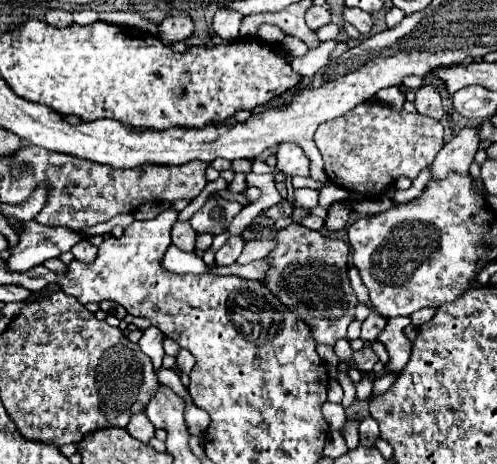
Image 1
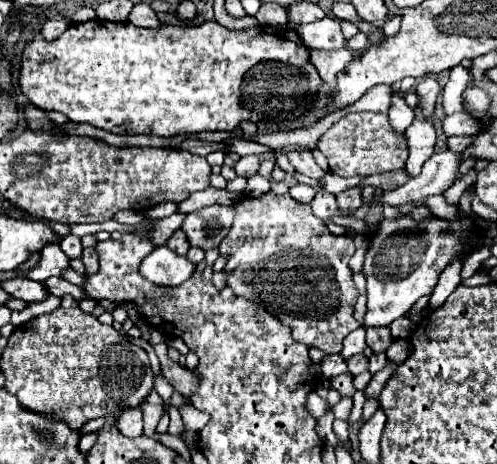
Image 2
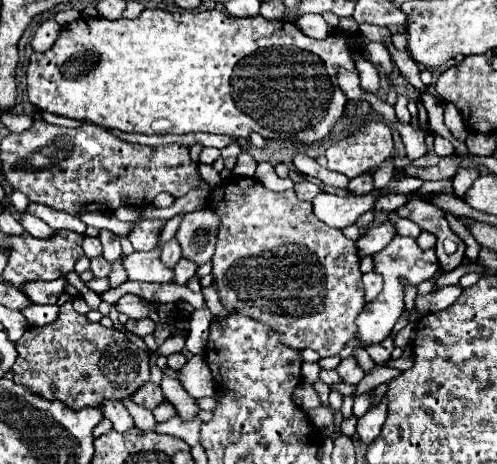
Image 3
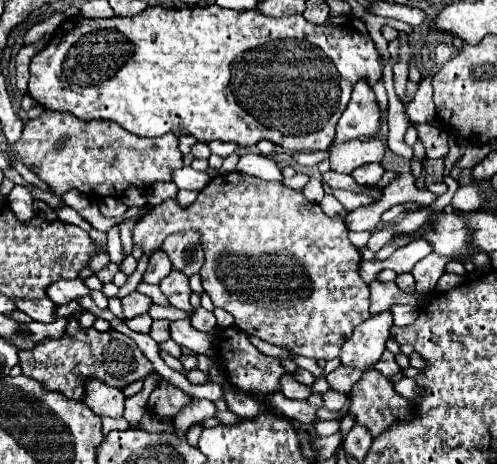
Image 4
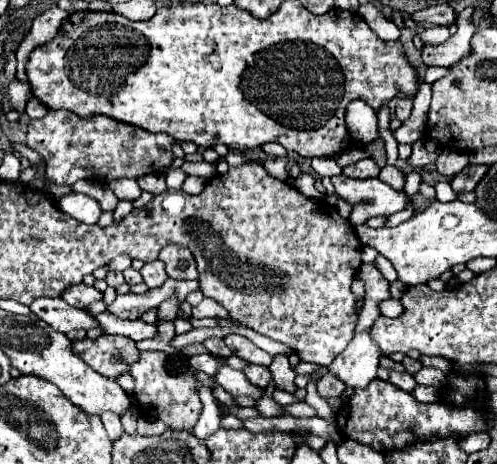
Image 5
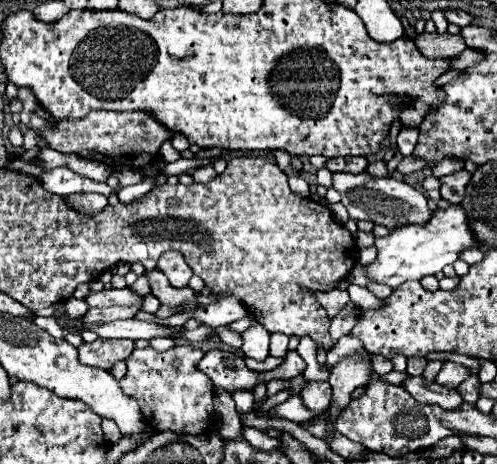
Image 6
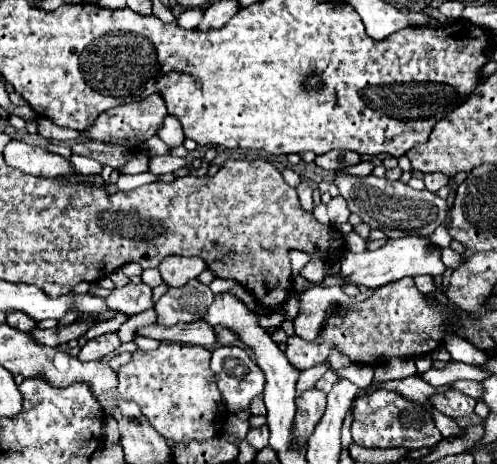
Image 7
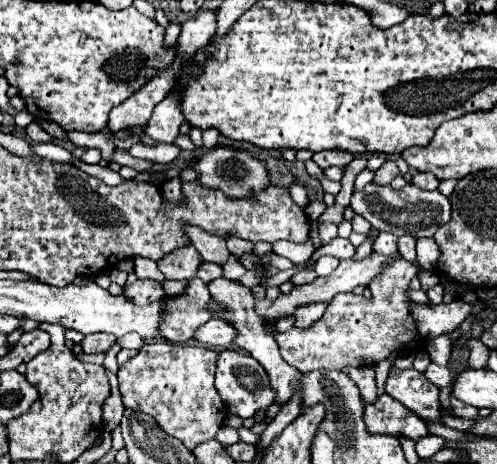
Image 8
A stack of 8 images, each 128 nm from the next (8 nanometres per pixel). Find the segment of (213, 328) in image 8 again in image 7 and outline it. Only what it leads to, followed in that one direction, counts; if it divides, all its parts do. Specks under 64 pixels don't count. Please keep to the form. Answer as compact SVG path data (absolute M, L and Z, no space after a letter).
M198 320L192 324L174 324L172 328L164 328L162 324L142 326L134 332L134 336L156 338L160 342L182 342L182 344L198 344L198 346L214 346L216 336L210 324Z

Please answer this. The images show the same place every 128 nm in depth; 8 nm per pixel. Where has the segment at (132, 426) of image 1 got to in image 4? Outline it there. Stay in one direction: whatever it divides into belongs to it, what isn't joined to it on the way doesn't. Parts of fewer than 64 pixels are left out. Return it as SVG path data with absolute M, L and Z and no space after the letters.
M90 380L86 384L86 398L84 404L88 404L98 416L110 416L110 418L122 418L124 414L124 394L118 388L106 386L100 380Z

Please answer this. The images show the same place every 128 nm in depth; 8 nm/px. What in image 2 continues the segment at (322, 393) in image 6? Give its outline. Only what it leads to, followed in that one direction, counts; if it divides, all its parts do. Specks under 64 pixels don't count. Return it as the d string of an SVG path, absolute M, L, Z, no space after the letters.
M356 354L356 356L348 358L346 364L348 364L348 372L350 372L352 376L362 374L362 372L368 372L368 358L366 358L364 354Z

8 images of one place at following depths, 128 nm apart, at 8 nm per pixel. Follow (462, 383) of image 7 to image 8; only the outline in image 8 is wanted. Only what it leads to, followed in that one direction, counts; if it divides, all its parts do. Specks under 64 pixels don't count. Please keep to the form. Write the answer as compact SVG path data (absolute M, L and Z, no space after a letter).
M430 364L428 370L424 372L424 376L436 384L438 388L452 388L452 380L454 376L450 374L450 370L446 366L438 366L438 364Z

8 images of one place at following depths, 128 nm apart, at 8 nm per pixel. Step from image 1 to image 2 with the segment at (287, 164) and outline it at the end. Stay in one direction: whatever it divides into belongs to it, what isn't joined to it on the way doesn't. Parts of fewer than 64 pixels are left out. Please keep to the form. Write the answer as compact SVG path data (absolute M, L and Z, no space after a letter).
M290 150L288 154L288 162L294 166L294 170L298 174L304 174L304 176L310 176L314 180L322 178L326 172L314 162L312 158L312 152L310 150Z

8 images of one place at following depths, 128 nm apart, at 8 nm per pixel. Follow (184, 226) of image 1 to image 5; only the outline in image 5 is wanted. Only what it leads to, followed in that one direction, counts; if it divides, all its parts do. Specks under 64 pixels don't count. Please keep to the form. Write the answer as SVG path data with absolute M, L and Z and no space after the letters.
M154 260L154 262L144 264L140 272L142 272L142 276L144 276L144 284L146 284L148 288L158 288L158 286L164 284L164 278L168 278L162 260Z

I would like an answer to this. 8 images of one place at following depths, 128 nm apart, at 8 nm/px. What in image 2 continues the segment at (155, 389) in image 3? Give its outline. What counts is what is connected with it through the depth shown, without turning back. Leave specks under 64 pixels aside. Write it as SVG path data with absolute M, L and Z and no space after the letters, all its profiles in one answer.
M152 390L146 398L146 402L140 406L140 410L144 412L144 434L156 442L160 442L158 434L156 434L156 426L158 426L158 420L160 416L164 414L164 408L162 408L162 398Z

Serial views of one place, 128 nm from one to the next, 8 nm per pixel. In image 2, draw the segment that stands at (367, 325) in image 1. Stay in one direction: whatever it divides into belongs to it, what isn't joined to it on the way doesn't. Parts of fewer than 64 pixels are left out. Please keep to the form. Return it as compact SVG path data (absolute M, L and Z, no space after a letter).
M366 328L366 344L372 348L372 352L384 352L390 342L390 328Z

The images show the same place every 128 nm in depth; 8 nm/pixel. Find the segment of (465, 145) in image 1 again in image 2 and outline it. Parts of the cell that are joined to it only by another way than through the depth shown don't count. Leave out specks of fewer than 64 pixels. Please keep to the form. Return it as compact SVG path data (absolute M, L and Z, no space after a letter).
M452 150L434 152L424 162L420 176L416 176L414 180L408 180L404 186L396 190L382 194L384 204L400 206L404 202L420 200L432 194L444 194L456 182L456 174L462 160L464 160L462 152L452 152Z

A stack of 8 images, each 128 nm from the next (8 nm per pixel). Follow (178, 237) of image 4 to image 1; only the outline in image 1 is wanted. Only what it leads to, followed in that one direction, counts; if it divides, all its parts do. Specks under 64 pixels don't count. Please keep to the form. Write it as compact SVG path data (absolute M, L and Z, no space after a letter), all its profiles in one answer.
M208 200L190 220L192 228L196 230L196 234L222 234L228 230L228 224L232 222L232 218L240 212L240 204L224 200L224 202L216 202L216 200Z

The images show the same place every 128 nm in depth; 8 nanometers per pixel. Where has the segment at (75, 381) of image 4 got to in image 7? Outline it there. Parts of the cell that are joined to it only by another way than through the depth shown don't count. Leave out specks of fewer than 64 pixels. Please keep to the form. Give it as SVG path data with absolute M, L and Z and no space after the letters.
M104 334L104 336L98 336L98 338L94 338L94 340L88 340L88 344L80 348L78 360L80 360L80 362L102 360L104 356L112 354L114 350L118 350L120 344L122 344L122 342L120 342L118 334Z

